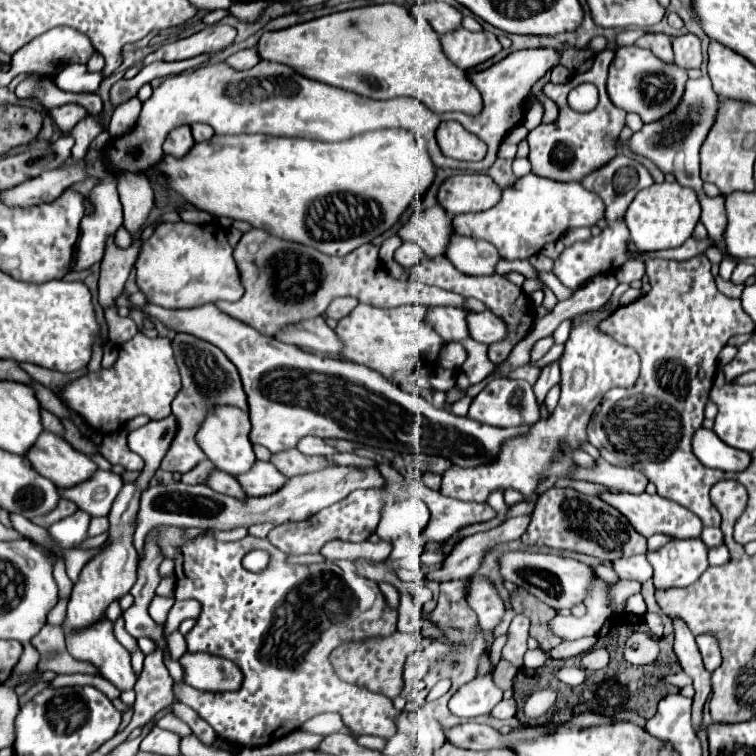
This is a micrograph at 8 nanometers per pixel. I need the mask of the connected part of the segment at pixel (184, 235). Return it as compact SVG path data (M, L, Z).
M164 222L156 232L142 244L136 260L136 284L148 296L148 302L164 308L194 308L216 300L240 300L244 288L240 284L240 274L232 258L232 246L226 240L226 232L220 224L170 224Z

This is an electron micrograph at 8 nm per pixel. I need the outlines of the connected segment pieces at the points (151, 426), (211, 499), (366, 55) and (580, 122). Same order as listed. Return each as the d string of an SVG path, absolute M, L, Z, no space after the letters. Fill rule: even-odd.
M168 416L164 420L150 420L148 424L128 432L128 448L140 454L142 460L146 462L146 468L142 472L156 474L158 464L168 452L174 434L176 434L174 416Z
M332 466L324 468L312 474L294 476L288 480L288 484L270 494L260 498L248 498L246 502L240 502L236 498L224 496L220 492L214 492L208 486L186 486L182 482L172 484L158 484L154 488L148 488L146 494L140 498L140 512L138 512L138 526L134 532L134 548L136 548L140 562L143 558L144 536L150 528L158 524L174 524L182 528L216 528L216 530L232 530L238 526L252 526L260 522L272 522L272 524L286 524L286 522L300 522L308 516L314 516L316 512L324 510L326 506L332 506L340 500L344 500L350 492L358 488L382 488L385 479L378 472L378 468L348 468L348 466Z
M398 4L344 10L284 30L264 32L258 42L258 54L262 60L288 64L310 80L374 100L412 96L436 114L464 112L476 116L482 108L480 92L468 80L468 72L444 58L440 34Z
M608 48L604 52L598 52L594 58L594 64L588 72L584 74L576 74L572 76L566 84L552 84L548 82L542 88L542 94L548 96L550 100L554 100L558 104L558 118L552 124L540 124L536 130L532 130L528 134L528 144L530 144L530 162L532 162L532 172L544 178L552 178L558 182L580 182L588 172L600 168L602 164L606 164L608 160L612 160L616 156L616 138L624 126L624 118L626 112L616 108L612 104L612 100L606 94L606 76L608 76L608 66L614 60L616 50ZM582 82L592 82L598 86L600 92L600 102L592 112L574 112L568 102L566 96L572 88L576 88Z

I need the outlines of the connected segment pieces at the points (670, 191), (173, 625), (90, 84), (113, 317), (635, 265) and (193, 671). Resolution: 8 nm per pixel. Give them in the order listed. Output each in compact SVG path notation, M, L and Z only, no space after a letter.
M678 182L674 184L652 184L650 188L644 188L636 194L636 198L630 202L624 224L630 230L630 240L634 246L642 252L648 250L664 250L664 248L676 248L684 244L700 218L700 202L696 198L696 192L692 188L684 188Z
M196 600L174 602L174 606L172 606L170 614L168 614L166 626L164 626L164 640L168 640L168 636L178 630L180 622L184 622L188 618L198 618L198 614L200 614L200 604Z
M70 64L56 76L58 88L74 93L94 93L102 80L101 72L88 72L84 64Z
M108 306L104 308L104 316L106 316L106 324L108 324L108 340L116 346L122 346L124 342L128 342L130 338L134 338L138 334L138 326L132 318L120 318L116 312L116 306Z
M628 260L624 264L624 268L620 268L620 272L616 272L616 280L618 284L630 284L634 280L640 280L644 276L644 264L638 260Z
M186 652L180 658L180 666L184 670L184 682L196 690L224 692L238 690L242 684L242 672L238 666L220 656L206 652Z

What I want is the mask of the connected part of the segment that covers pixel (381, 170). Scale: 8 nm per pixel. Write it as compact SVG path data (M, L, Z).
M404 128L364 132L362 136L334 144L308 138L270 138L264 134L214 136L208 142L194 144L184 158L164 156L156 168L148 170L148 174L152 172L164 174L166 184L200 210L250 222L254 228L312 246L330 256L350 254L390 230L414 200L428 192L428 186L436 178L436 166L428 156L426 140L412 136Z

